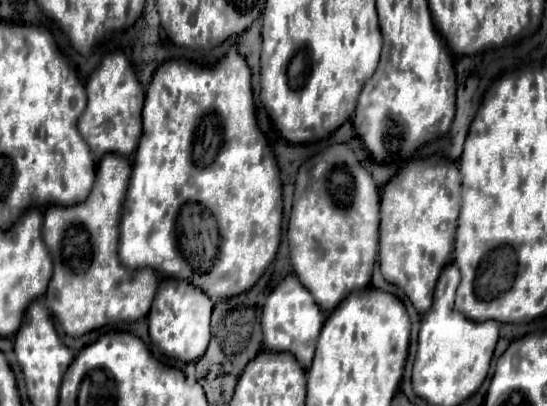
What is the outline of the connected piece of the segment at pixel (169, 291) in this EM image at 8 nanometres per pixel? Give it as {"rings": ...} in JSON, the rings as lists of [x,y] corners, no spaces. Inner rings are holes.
{"rings":[[[176,278],[162,280],[154,296],[152,308],[148,312],[150,340],[158,344],[160,350],[170,358],[196,362],[206,352],[206,346],[210,340],[212,308],[214,308],[214,302],[200,288],[194,288],[190,282],[176,280]]]}

